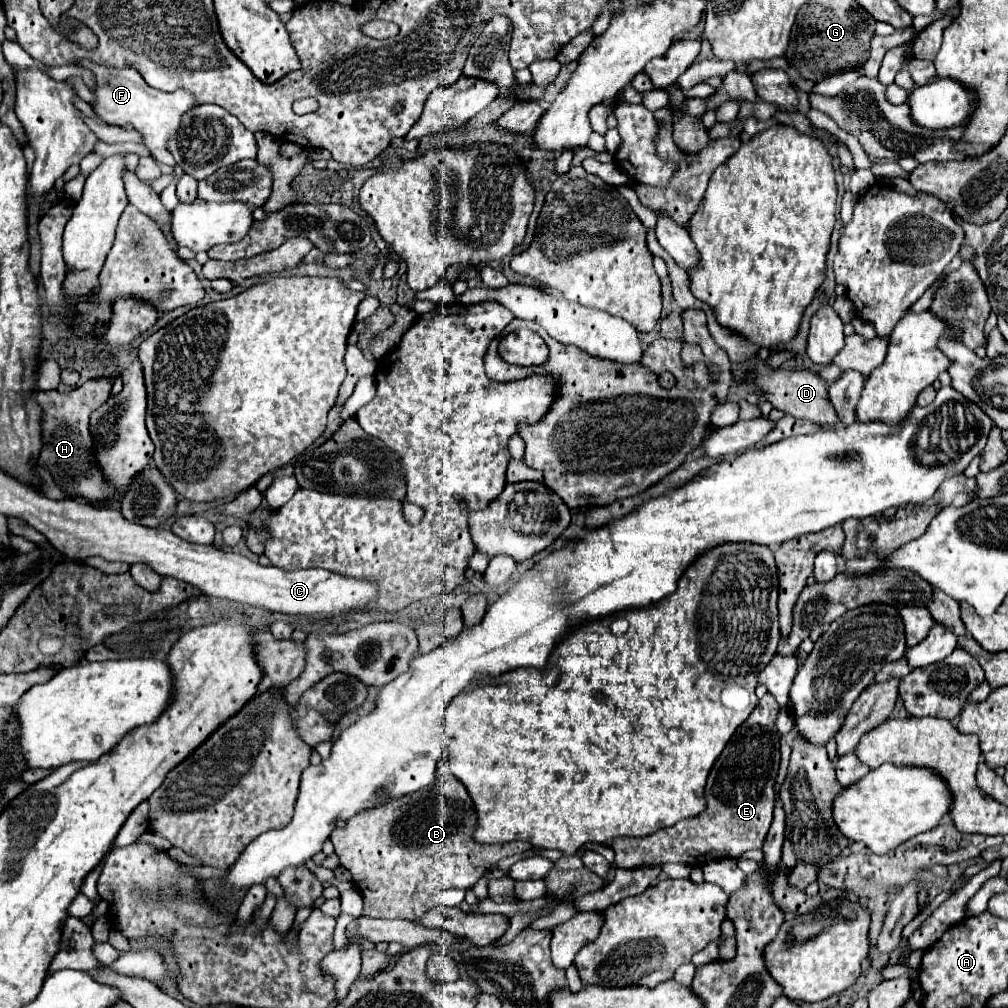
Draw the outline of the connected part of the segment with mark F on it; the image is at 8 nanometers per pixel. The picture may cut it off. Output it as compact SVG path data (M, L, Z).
M88 61L80 63L82 67L90 69L96 77L98 91L96 91L96 107L94 111L110 125L126 125L132 123L136 131L142 133L144 145L150 149L152 157L160 163L174 167L174 157L168 151L168 141L180 127L180 119L184 113L196 107L196 97L188 89L176 89L172 93L158 91L144 83L140 73L132 67L124 69L104 69L104 65L88 65Z

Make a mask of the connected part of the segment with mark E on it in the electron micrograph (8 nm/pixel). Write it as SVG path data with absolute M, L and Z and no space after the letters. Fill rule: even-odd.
M766 693L716 759L706 783L706 811L700 813L700 817L680 821L644 839L620 837L620 841L612 841L614 865L630 871L642 865L664 863L684 863L696 867L758 849L766 839L776 803L774 781L780 765L780 733L776 729L778 713L780 705L770 693Z

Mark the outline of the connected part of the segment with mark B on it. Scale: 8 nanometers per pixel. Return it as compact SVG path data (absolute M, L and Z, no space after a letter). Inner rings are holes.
M448 759L440 761L436 769L436 785L424 789L428 793L412 793L408 797L400 797L400 801L388 801L388 805L378 805L368 813L360 813L346 821L346 827L336 827L332 831L330 841L334 843L340 865L352 873L354 887L366 897L364 915L380 917L380 919L408 919L416 917L416 913L424 913L424 909L434 907L432 895L442 889L468 889L472 887L486 869L496 865L500 859L518 855L530 849L524 841L512 841L504 845L480 845L472 841L472 829L476 825L476 811L472 811L472 801L450 773Z

